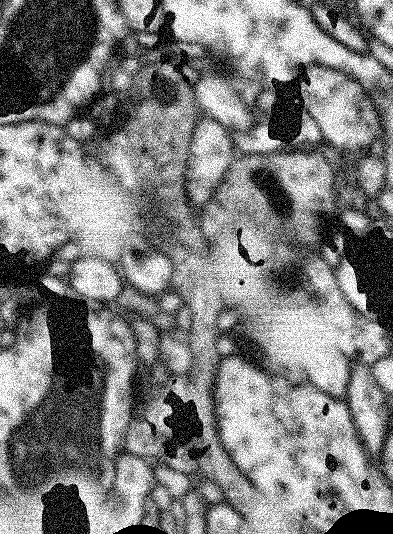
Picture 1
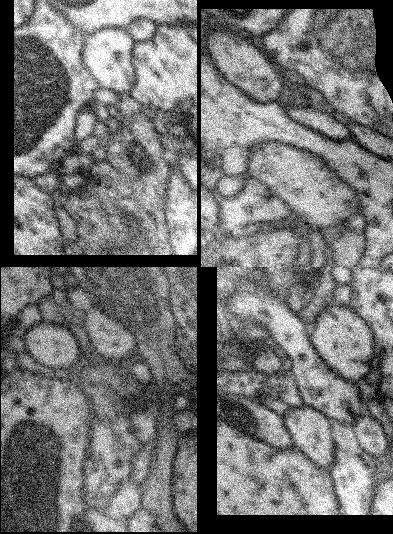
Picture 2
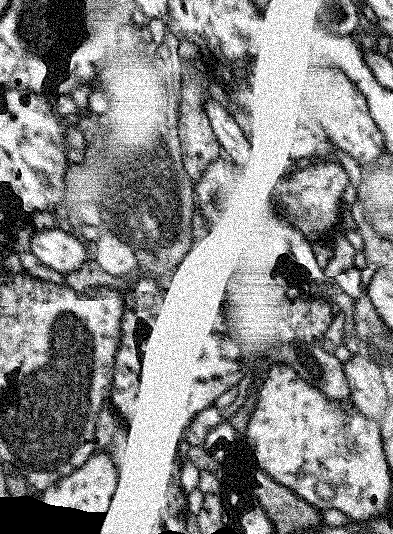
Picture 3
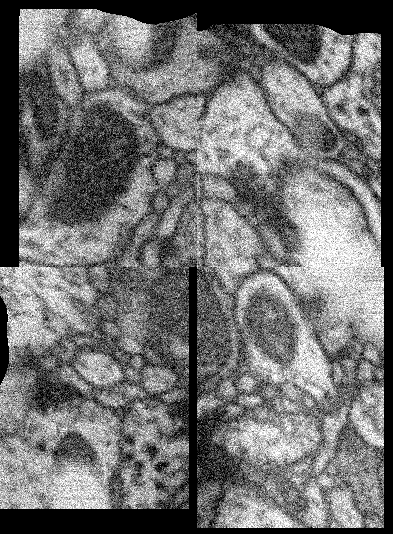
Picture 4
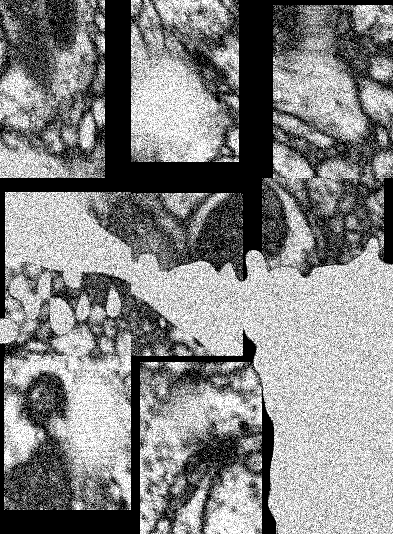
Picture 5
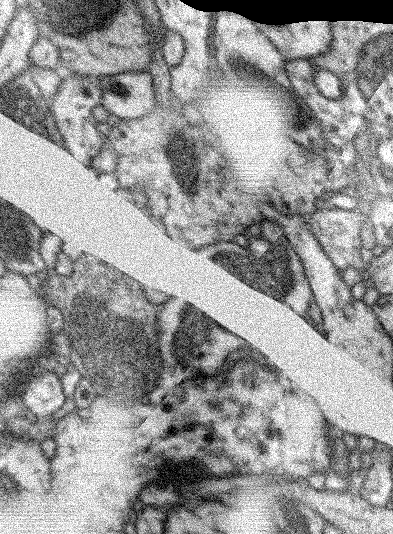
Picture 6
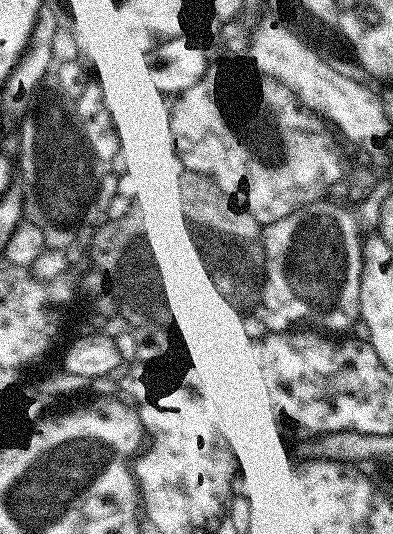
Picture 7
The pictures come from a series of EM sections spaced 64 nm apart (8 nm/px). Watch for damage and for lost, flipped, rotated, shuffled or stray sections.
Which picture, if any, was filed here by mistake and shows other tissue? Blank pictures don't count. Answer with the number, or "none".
none

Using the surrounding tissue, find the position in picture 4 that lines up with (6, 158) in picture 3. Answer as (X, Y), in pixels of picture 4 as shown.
(30, 286)

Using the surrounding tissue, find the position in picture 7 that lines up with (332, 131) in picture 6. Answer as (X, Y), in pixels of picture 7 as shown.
(377, 63)

